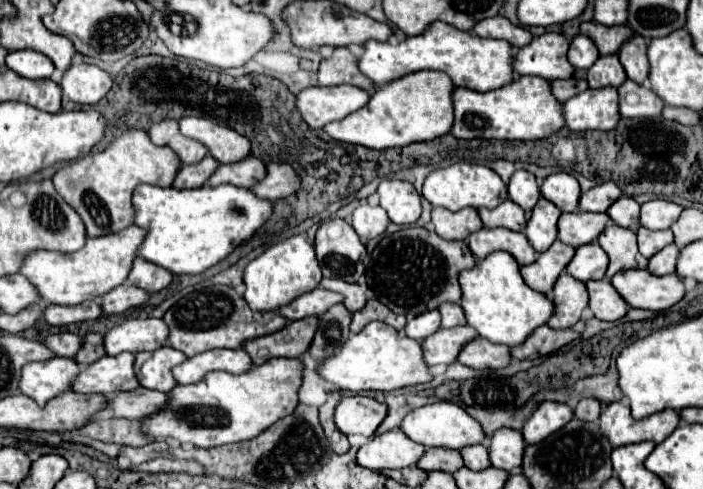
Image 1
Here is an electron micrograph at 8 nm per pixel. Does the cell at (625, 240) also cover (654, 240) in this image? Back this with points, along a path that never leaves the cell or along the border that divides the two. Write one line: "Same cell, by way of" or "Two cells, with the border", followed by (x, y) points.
Two cells, with the border (635, 229), (638, 241), (638, 250), (640, 251), (641, 255), (644, 255), (649, 260)

